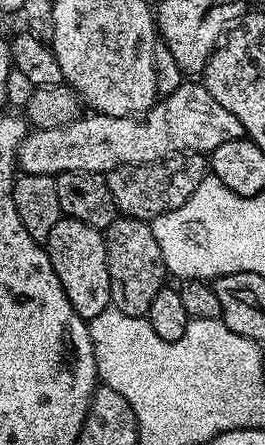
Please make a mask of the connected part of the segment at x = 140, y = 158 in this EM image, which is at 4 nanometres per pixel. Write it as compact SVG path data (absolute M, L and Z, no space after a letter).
M184 81L172 95L160 98L155 106L143 118L118 119L98 113L87 113L74 119L69 125L44 131L32 130L23 138L17 156L17 167L24 175L41 173L42 175L60 175L70 171L98 171L106 173L115 167L136 167L142 163L158 163L169 155L185 151L210 153L217 145L225 145L230 139L244 138L245 132L241 121L225 109L225 105L213 101L213 97L203 88L202 82Z

